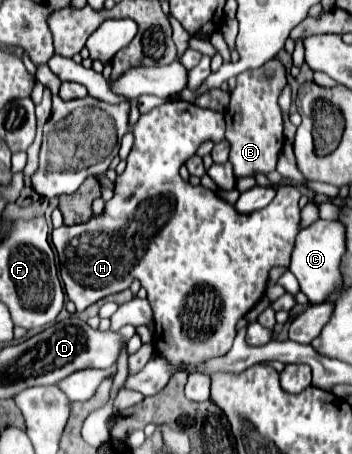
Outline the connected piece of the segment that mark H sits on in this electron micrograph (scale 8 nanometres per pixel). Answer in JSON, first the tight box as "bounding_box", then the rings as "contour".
{"bounding_box":[52,100,300,372],"contour":[[[170,100],[170,102],[164,102],[162,106],[152,108],[146,114],[140,114],[140,118],[134,124],[132,132],[134,132],[134,146],[132,146],[132,150],[128,154],[126,170],[124,170],[124,174],[120,174],[116,178],[114,198],[110,202],[106,202],[104,214],[90,218],[86,224],[74,224],[74,226],[54,228],[52,238],[54,238],[54,246],[56,246],[56,252],[58,252],[58,258],[60,258],[60,276],[62,276],[62,282],[64,282],[66,296],[74,302],[76,312],[82,312],[82,310],[86,310],[94,302],[98,302],[98,300],[102,300],[102,298],[106,298],[110,294],[116,294],[129,288],[132,280],[138,278],[140,284],[146,288],[150,306],[154,310],[154,326],[156,326],[154,328],[154,350],[156,350],[156,354],[160,354],[162,358],[166,358],[178,370],[184,370],[186,366],[190,366],[190,372],[196,372],[196,368],[200,364],[208,362],[210,358],[222,356],[222,348],[232,348],[232,332],[236,332],[238,320],[244,318],[264,298],[264,294],[266,294],[268,270],[274,268],[274,266],[278,266],[278,264],[288,264],[290,252],[294,248],[294,238],[296,238],[298,226],[300,226],[300,206],[298,206],[300,192],[298,192],[298,188],[278,188],[274,200],[266,208],[256,210],[252,214],[238,214],[232,204],[226,204],[226,200],[220,200],[212,190],[206,190],[204,186],[192,186],[192,184],[184,182],[180,178],[180,174],[178,174],[180,164],[186,162],[198,150],[198,146],[204,140],[220,142],[224,138],[224,114],[220,114],[220,112],[204,110],[204,108],[200,108],[200,106],[192,104],[192,102],[184,102],[184,100]]]}

